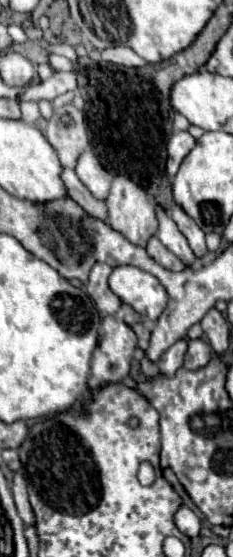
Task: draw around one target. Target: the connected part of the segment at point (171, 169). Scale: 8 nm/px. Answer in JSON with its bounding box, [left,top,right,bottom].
[166,132,196,178]

